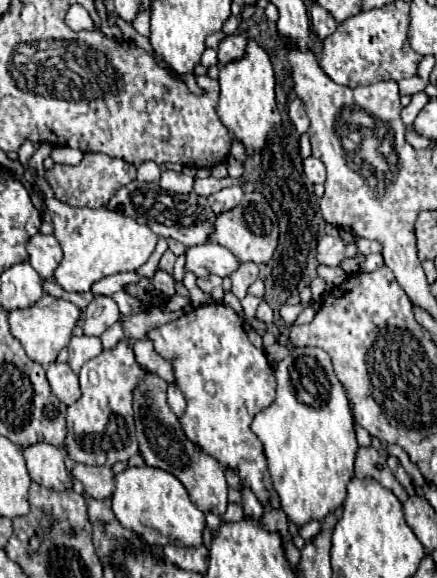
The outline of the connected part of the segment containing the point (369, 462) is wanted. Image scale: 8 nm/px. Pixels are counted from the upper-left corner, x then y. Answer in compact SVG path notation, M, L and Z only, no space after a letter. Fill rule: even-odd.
M372 445L370 447L360 447L356 453L356 477L372 477L384 487L388 487L400 501L408 499L408 493L404 487L396 481L392 471L386 465L386 457L380 455Z

